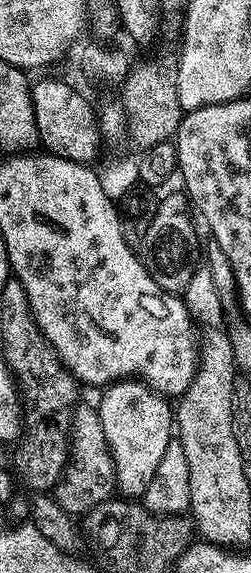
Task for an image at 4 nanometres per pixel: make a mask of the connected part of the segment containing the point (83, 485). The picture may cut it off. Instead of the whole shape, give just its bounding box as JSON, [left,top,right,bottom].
[55,405,116,517]

